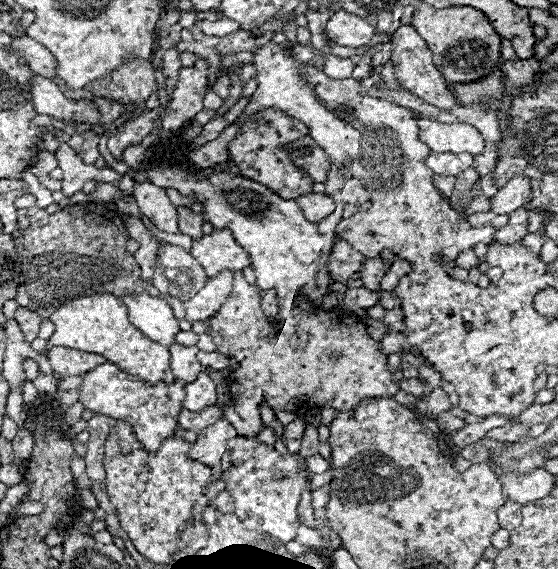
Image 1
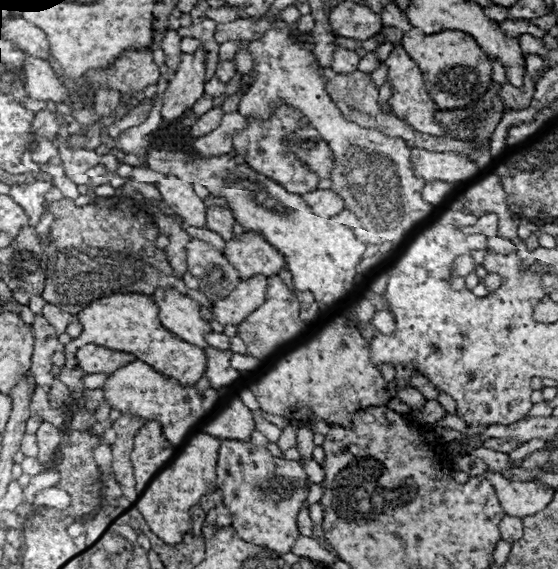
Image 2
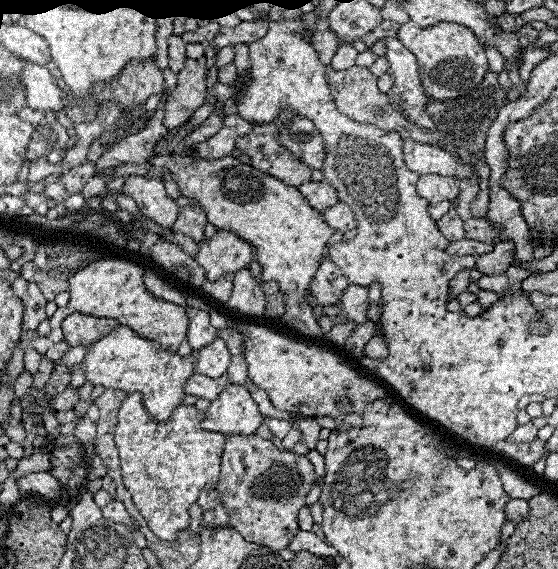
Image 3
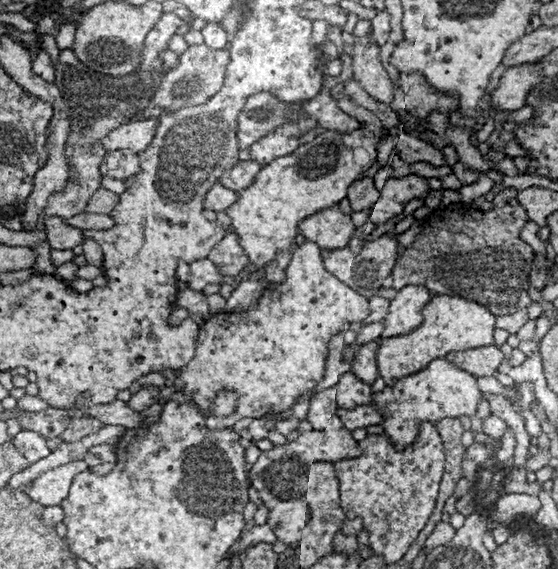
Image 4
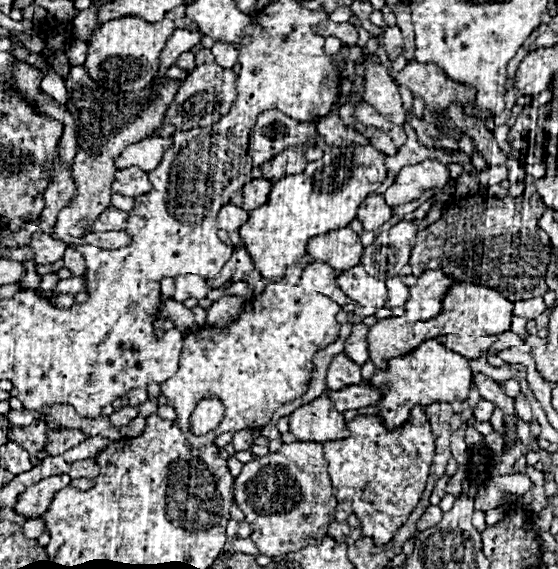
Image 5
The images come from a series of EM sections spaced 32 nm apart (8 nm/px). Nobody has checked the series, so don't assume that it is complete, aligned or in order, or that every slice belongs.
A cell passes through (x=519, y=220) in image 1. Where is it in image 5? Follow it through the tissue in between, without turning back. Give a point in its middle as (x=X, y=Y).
(x=47, y=251)

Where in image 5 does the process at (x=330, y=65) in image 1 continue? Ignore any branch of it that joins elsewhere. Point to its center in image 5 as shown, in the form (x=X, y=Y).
(x=225, y=55)

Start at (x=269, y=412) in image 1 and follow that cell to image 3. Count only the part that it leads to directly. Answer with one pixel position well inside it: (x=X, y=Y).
(x=281, y=429)

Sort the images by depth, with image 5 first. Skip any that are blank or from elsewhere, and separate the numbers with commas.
5, 4, 3, 2, 1

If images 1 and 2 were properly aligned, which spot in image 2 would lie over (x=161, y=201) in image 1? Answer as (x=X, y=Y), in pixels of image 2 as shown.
(x=188, y=195)

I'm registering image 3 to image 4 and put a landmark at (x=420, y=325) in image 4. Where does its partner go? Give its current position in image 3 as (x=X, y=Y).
(x=144, y=289)

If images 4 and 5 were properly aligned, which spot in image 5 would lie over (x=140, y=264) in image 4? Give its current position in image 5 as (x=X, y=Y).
(x=123, y=278)

